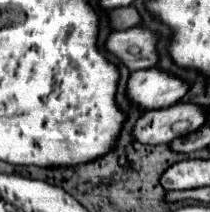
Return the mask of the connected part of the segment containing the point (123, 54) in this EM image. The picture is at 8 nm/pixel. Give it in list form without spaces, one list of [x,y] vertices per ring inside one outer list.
[[[130,28],[122,32],[112,32],[104,48],[112,52],[128,70],[142,70],[152,68],[158,60],[156,54],[156,40],[158,36],[144,28]]]

